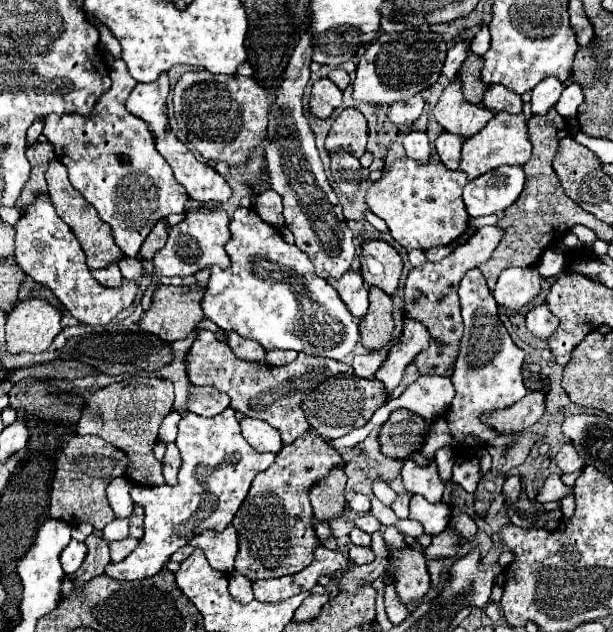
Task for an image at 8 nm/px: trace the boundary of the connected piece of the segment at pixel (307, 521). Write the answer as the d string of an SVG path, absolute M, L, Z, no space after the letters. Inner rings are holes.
M308 431L308 435L302 435L296 443L284 445L278 451L272 467L254 477L244 503L230 523L238 533L238 555L234 563L238 573L256 581L292 575L312 563L320 539L314 531L314 513L308 493L338 465L338 451L326 445L326 441L314 431Z

